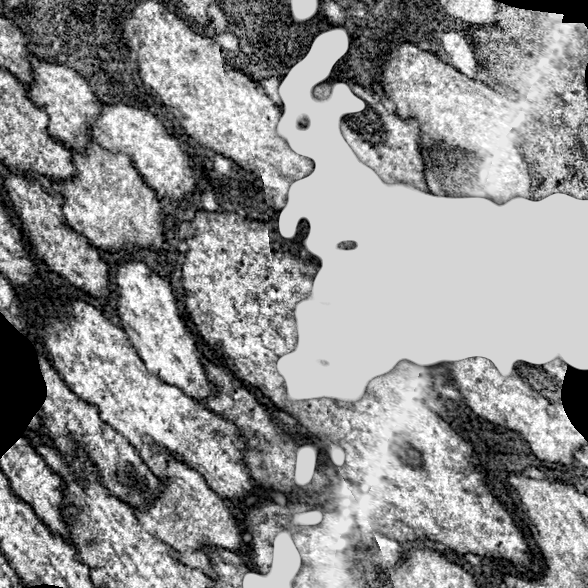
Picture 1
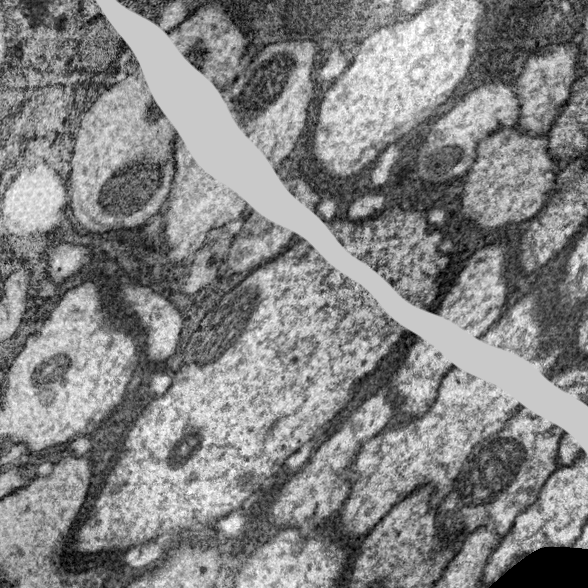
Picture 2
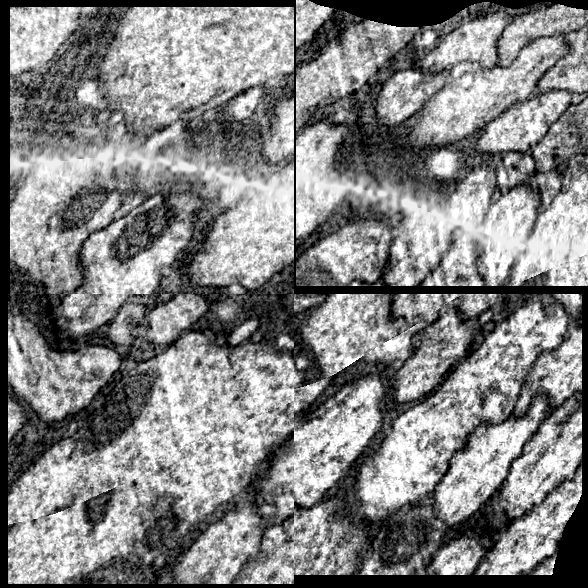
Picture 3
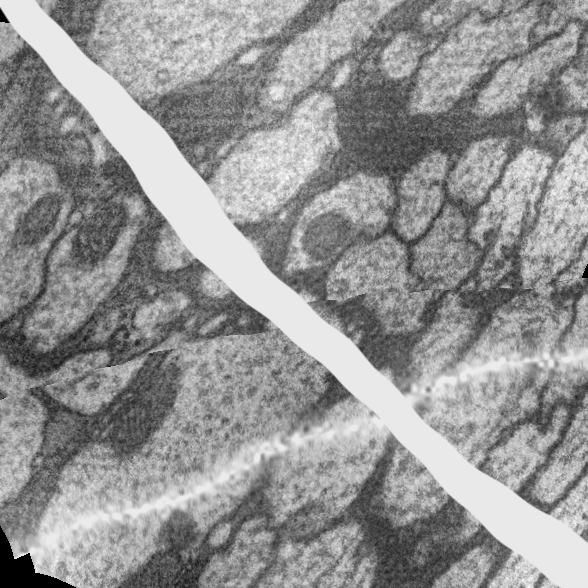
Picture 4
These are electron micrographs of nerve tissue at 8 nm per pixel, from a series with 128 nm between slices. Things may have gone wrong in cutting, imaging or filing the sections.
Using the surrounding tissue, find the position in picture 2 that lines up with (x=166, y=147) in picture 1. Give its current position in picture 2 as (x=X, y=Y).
(x=469, y=112)

